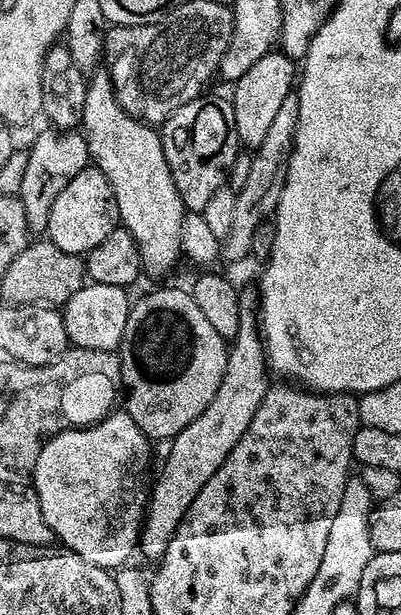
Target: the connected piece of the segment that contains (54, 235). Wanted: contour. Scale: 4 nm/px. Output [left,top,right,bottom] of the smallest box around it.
[47,164,118,256]

